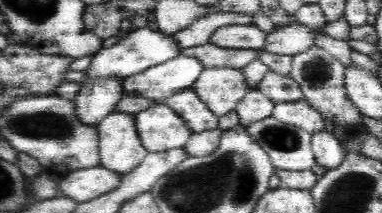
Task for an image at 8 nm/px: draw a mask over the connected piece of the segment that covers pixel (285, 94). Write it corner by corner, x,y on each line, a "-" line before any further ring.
267,70
267,74
263,76
263,80
259,82
257,88
274,102
306,102
302,89
299,88
299,85
289,74
279,74
278,72

